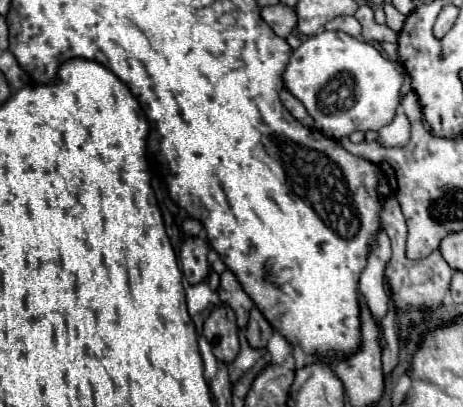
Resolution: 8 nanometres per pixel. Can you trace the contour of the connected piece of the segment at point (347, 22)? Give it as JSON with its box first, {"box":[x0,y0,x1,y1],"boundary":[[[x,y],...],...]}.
{"box":[325,16,361,36],"boundary":[[[339,16],[339,18],[333,18],[325,24],[325,30],[341,30],[341,32],[347,32],[349,36],[359,36],[361,34],[361,24],[357,22],[355,16]]]}

